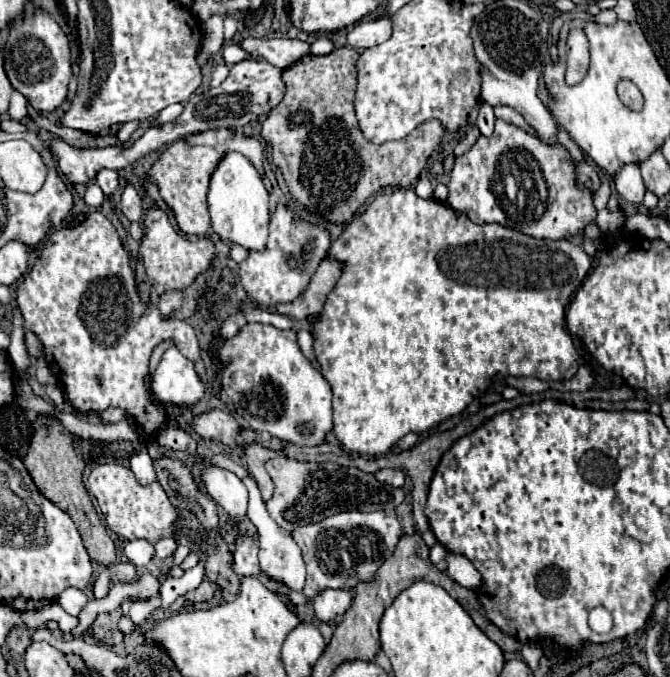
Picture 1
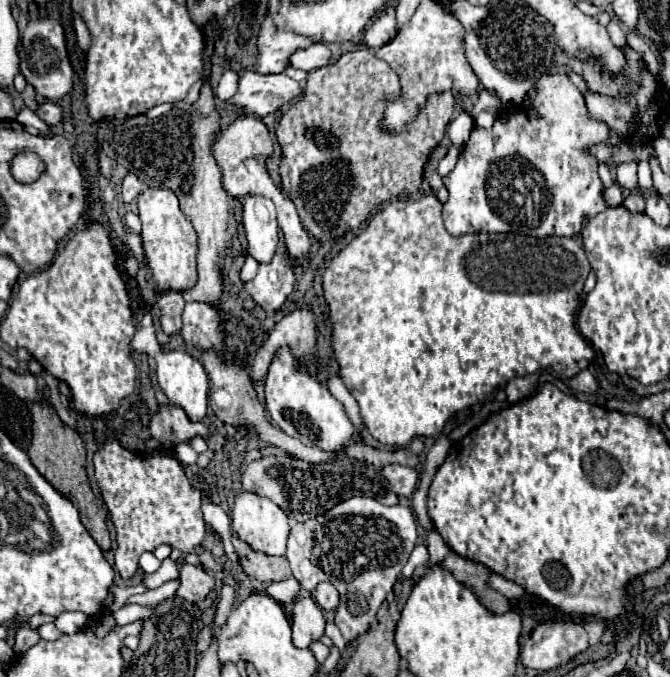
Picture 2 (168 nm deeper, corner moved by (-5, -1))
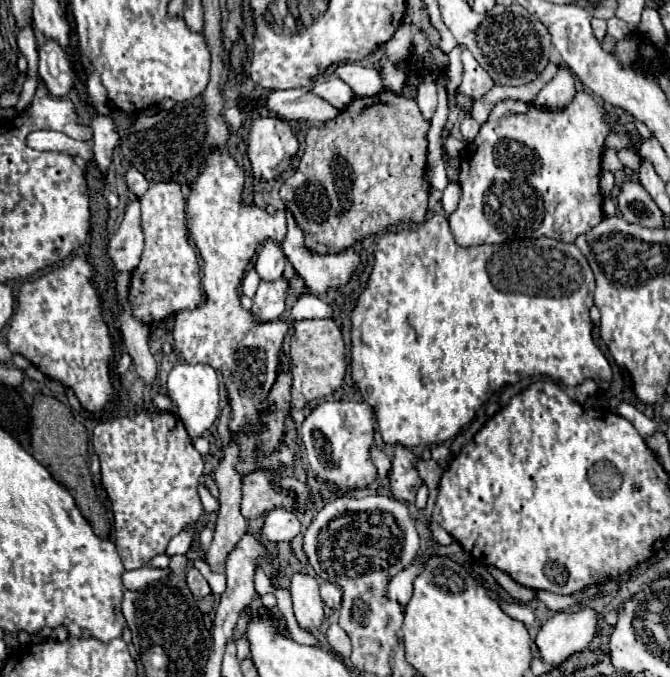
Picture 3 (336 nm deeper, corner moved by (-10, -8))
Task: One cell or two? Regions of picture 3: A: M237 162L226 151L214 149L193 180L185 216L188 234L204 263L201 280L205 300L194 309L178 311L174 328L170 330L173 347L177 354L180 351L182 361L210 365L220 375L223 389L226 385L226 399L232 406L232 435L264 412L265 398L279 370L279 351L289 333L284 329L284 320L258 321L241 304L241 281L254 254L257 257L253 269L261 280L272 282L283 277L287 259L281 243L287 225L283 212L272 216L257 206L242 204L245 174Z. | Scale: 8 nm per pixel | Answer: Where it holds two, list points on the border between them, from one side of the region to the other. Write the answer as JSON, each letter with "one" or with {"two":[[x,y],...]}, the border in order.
{"A":{"two":[[280,244],[269,237],[258,248],[257,253]]}}

